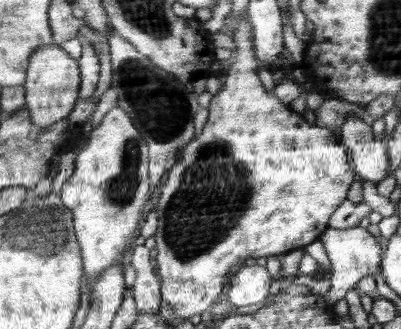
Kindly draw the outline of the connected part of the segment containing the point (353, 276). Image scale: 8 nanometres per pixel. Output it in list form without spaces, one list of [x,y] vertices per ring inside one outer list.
[[[360,226],[351,229],[327,228],[320,237],[321,243],[325,246],[331,264],[331,286],[327,294],[324,295],[325,301],[329,305],[334,305],[337,301],[345,299],[349,289],[356,289],[357,283],[366,275],[373,275],[375,279],[381,276],[381,254],[384,245],[377,240],[370,232]]]

